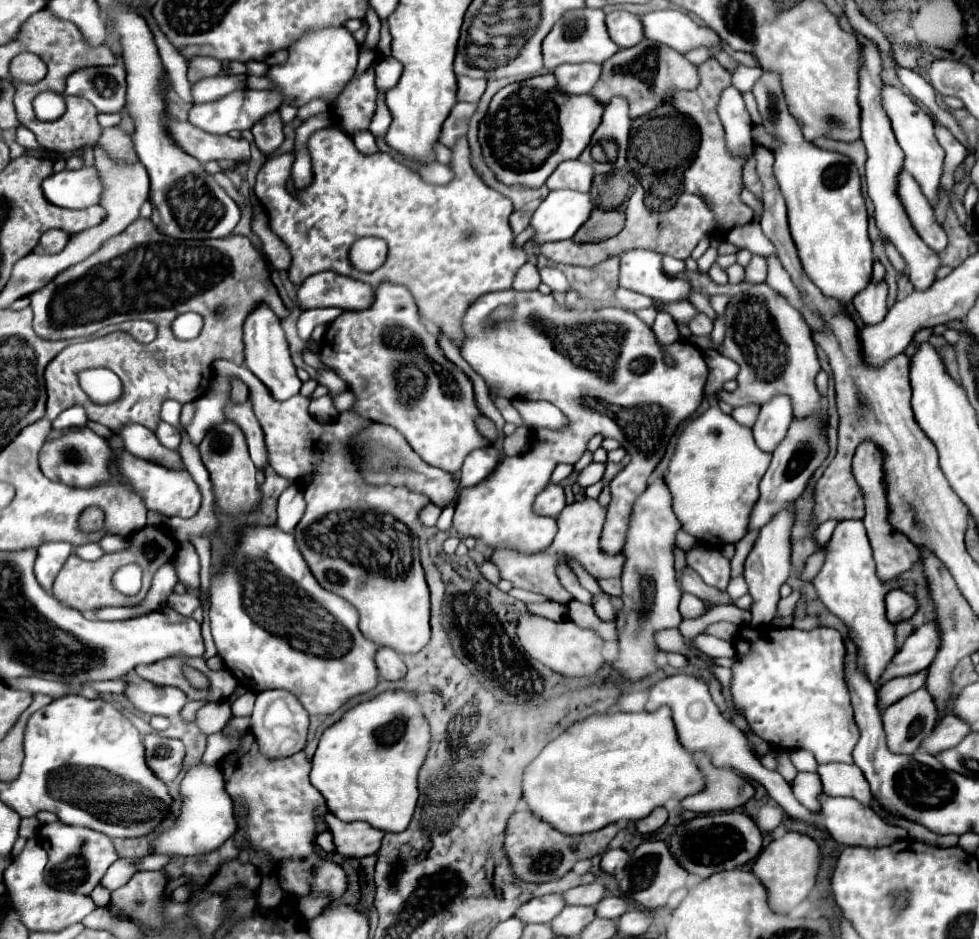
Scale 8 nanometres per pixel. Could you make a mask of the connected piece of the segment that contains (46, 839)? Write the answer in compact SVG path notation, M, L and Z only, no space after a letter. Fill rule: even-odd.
M60 821L50 823L50 825L42 825L38 841L48 853L48 865L46 865L44 877L46 877L48 885L62 889L62 891L74 891L74 893L90 895L92 889L104 877L106 869L118 859L110 837L106 837L98 831L86 829L86 827L64 825Z

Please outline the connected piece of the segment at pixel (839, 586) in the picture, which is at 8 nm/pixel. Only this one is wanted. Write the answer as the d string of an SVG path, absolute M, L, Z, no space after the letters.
M840 521L832 533L832 539L824 547L826 559L820 573L814 577L814 589L818 599L836 613L848 627L848 637L858 645L858 663L864 667L868 679L878 689L878 679L884 673L888 661L898 651L894 645L894 625L886 619L884 595L892 589L902 587L898 581L878 581L878 573L874 569L870 541L866 537L866 529L862 521Z

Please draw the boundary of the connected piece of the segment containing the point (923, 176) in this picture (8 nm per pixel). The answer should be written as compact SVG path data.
M882 85L882 107L892 123L894 135L898 139L898 145L902 147L906 159L904 159L904 169L920 183L922 193L928 197L930 203L936 203L936 193L940 187L940 177L942 177L942 161L944 161L944 149L938 145L934 137L934 123L928 117L928 113L916 105L906 93L902 93L894 85Z

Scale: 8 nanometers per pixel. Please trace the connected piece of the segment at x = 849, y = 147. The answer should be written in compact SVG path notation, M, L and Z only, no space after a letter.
M818 138L812 141L816 146L830 151L836 151L850 157L850 160L856 166L861 177L865 175L865 163L867 160L867 153L861 139L853 143L844 143L834 141L828 138Z

